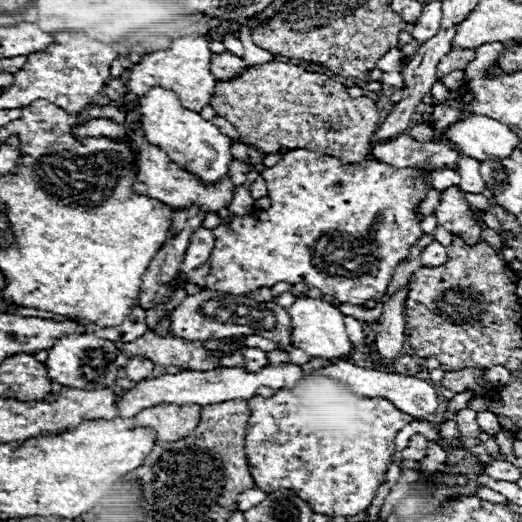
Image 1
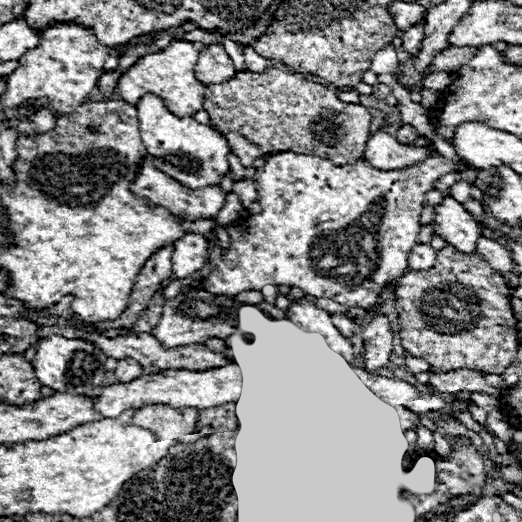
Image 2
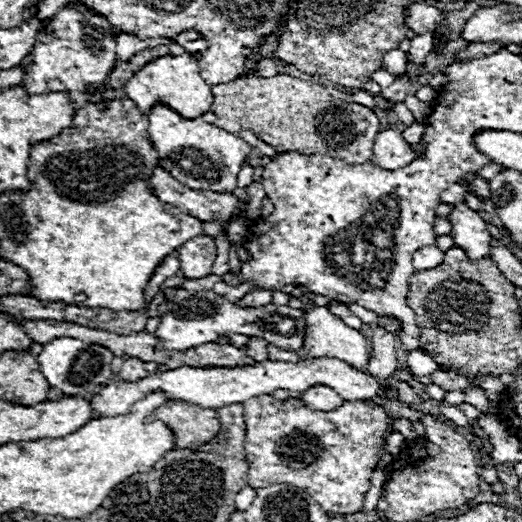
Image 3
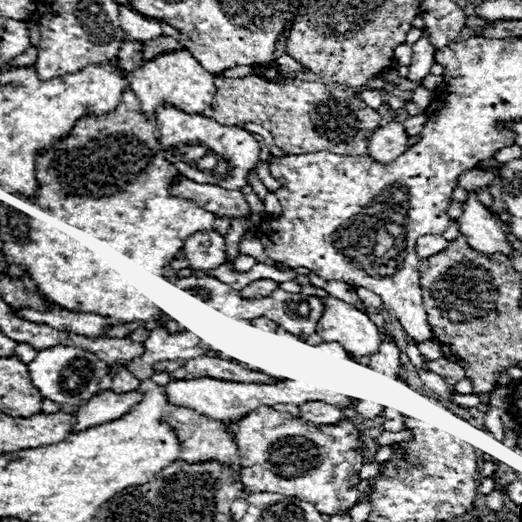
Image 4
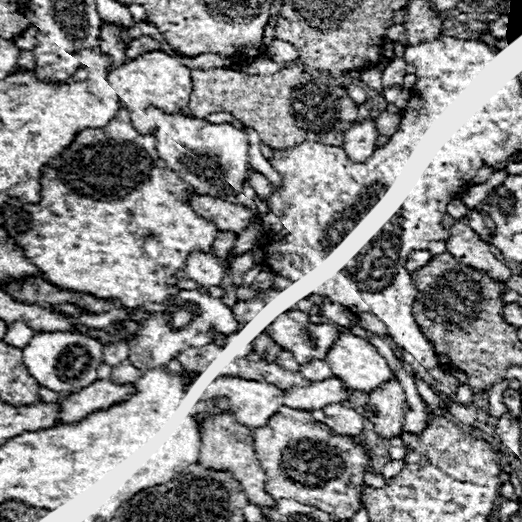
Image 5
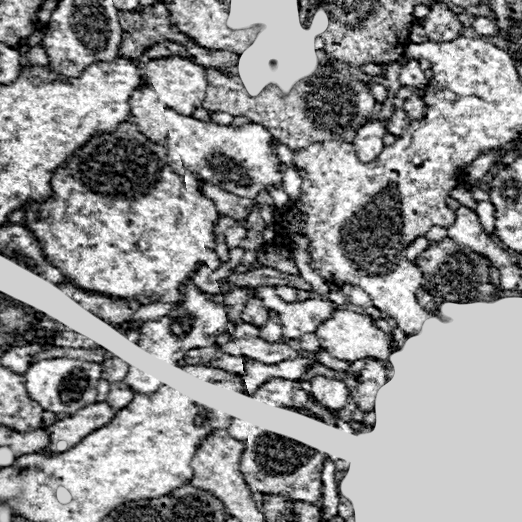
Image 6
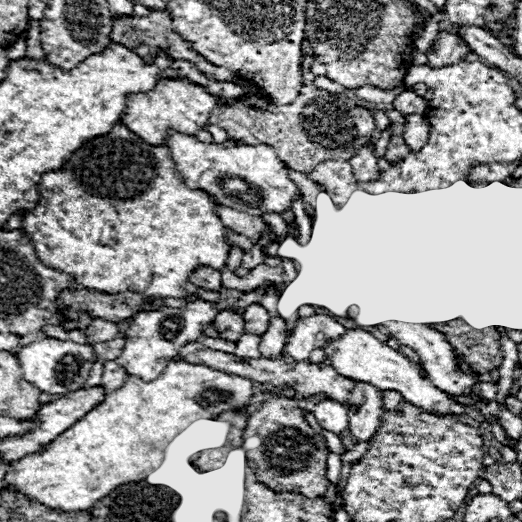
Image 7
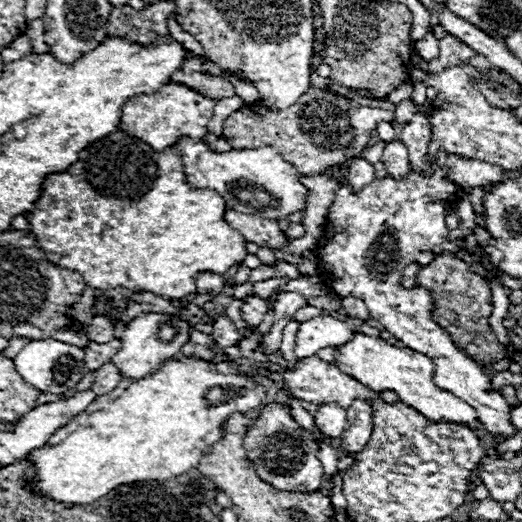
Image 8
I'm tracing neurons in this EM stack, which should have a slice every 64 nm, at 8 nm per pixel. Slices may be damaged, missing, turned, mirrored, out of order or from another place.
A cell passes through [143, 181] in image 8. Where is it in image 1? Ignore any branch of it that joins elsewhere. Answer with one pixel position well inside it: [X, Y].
[73, 238]

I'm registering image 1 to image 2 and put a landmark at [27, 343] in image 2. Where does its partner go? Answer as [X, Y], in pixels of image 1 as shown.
[36, 342]

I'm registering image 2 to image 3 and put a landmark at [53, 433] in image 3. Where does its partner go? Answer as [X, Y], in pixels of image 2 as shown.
[44, 434]

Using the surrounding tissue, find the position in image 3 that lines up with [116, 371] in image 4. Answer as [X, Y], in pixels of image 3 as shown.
[121, 361]

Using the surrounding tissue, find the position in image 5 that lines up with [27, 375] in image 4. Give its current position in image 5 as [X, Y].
[25, 360]

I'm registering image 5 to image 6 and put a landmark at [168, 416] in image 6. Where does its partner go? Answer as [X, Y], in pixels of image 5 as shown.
[171, 398]

